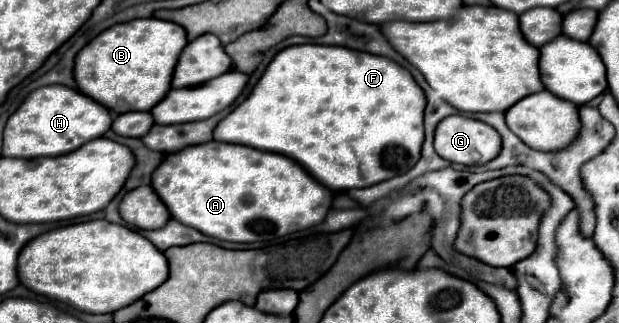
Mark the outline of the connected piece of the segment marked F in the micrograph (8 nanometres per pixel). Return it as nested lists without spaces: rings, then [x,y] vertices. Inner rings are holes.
[[[302,44],[282,50],[270,62],[252,94],[216,126],[214,140],[290,156],[332,192],[366,188],[408,172],[420,160],[424,106],[426,96],[422,88],[394,60],[344,46]]]

